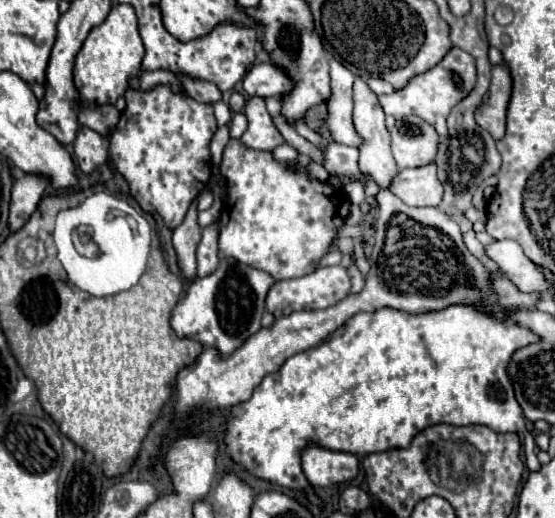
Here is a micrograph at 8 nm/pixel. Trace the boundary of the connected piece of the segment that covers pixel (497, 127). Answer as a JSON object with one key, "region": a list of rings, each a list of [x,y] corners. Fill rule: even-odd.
{"region":[[[495,65],[491,71],[491,87],[481,107],[475,111],[477,123],[487,129],[493,139],[501,139],[505,135],[505,119],[507,105],[511,99],[511,73],[507,65]]]}

